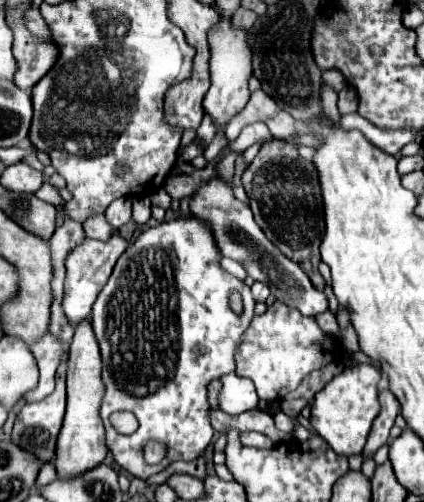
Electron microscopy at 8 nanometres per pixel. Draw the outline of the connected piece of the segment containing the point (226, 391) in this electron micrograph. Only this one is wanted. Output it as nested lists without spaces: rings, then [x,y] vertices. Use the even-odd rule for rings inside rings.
[[[236,373],[222,377],[220,409],[222,411],[250,411],[258,405],[258,395],[250,379],[238,377]]]

